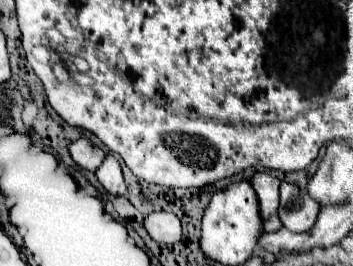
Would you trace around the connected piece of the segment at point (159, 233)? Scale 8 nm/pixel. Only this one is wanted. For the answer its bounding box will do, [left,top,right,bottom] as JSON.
[144,211,182,243]

